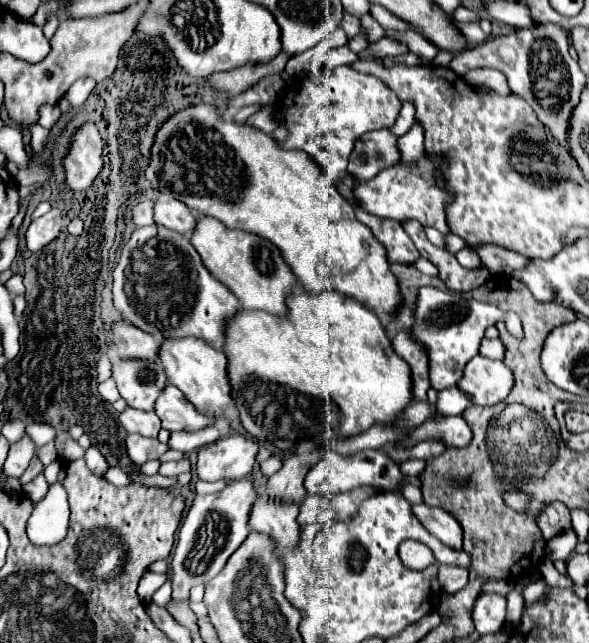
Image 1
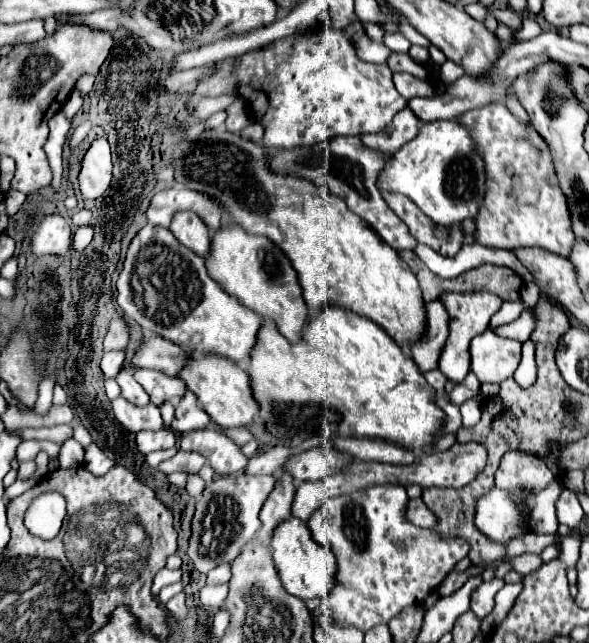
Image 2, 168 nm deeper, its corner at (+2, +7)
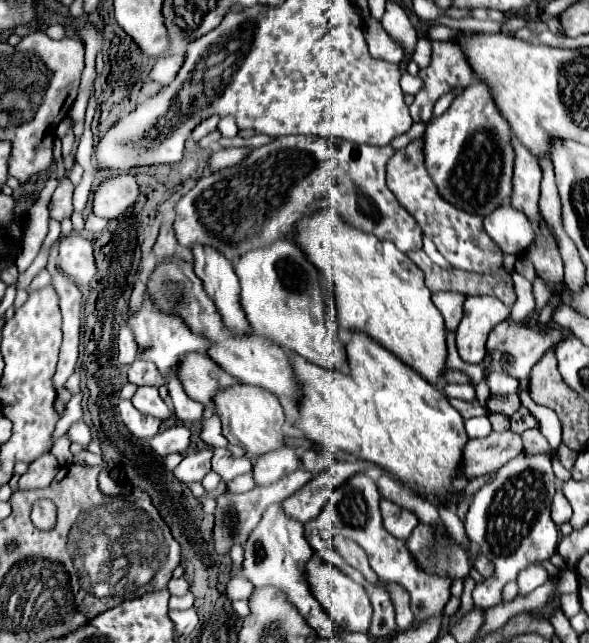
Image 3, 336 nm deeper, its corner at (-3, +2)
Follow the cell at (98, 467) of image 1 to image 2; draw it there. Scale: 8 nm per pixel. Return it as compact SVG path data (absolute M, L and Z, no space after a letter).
M67 439L67 441L61 445L61 455L59 455L61 467L67 469L67 467L83 465L83 453L85 453L85 449L83 449L75 439Z

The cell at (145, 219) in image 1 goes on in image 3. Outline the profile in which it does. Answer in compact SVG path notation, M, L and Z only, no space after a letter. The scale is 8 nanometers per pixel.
M302 136L276 138L266 146L254 148L250 156L238 166L200 178L200 182L176 202L174 206L176 240L180 246L190 246L194 242L212 246L234 262L242 254L246 254L246 250L290 236L294 224L302 216L320 208L332 208L338 214L344 214L344 218L352 226L376 234L380 240L394 242L396 248L402 252L422 250L420 226L406 210L402 210L402 206L398 206L398 200L394 198L394 194L390 194L386 186L386 164L394 156L394 152L396 150L392 146L380 148L380 146L362 146L356 142L340 142L334 146L326 138L302 138Z

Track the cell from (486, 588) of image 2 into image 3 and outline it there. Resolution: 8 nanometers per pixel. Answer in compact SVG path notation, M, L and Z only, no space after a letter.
M524 454L524 456L510 460L506 466L502 466L496 472L494 480L474 494L468 516L464 520L466 534L468 534L470 542L478 546L478 552L488 556L496 564L494 576L484 580L482 584L478 584L472 592L476 608L488 610L488 608L500 604L502 602L502 586L506 582L516 580L516 576L522 568L528 568L530 564L534 564L538 560L548 560L556 552L558 528L550 518L550 502L552 502L554 492L556 492L556 484L554 484L554 472L552 472L550 458L546 454Z

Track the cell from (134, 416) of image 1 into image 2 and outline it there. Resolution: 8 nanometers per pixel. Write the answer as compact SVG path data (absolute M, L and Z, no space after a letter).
M117 397L111 401L113 405L113 413L117 417L117 421L121 425L125 425L125 429L129 429L131 433L139 433L139 431L157 431L163 427L163 419L159 413L157 405L145 405L145 407L137 407L133 403L129 403L123 397Z

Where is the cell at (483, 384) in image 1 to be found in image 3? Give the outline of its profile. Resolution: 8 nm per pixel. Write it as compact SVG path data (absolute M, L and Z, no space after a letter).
M506 320L500 322L488 336L486 340L486 356L490 356L490 364L486 368L488 374L492 372L504 372L510 374L518 380L528 380L530 378L530 370L532 366L544 356L544 352L552 346L556 346L562 338L566 338L566 334L570 334L570 330L564 328L534 328L534 326L524 326L522 322L514 322L514 320Z

